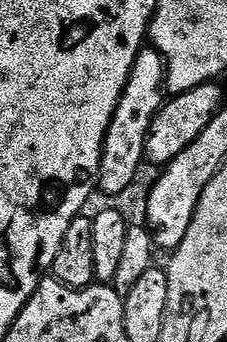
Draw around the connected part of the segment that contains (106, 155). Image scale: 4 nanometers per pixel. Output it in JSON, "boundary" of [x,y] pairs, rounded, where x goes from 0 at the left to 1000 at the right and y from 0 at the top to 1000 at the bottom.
{"boundary":[[[670,137],[626,140],[595,173],[551,246],[551,263],[515,292],[507,336],[471,371],[471,395],[445,444],[441,561],[480,576],[551,564],[586,541],[621,482],[639,471],[639,421],[665,360],[736,292],[727,257],[727,175]]]}

